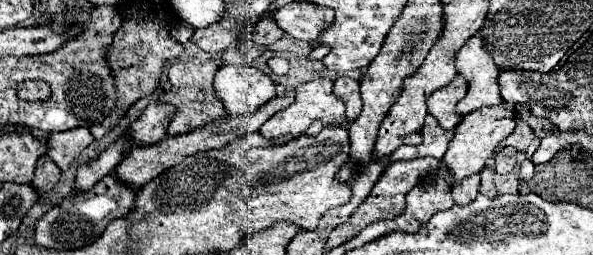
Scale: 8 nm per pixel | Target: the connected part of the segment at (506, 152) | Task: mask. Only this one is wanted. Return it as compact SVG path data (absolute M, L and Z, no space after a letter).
M501 147L495 155L495 167L493 169L497 173L505 175L515 167L515 163L517 163L517 151L513 147Z

